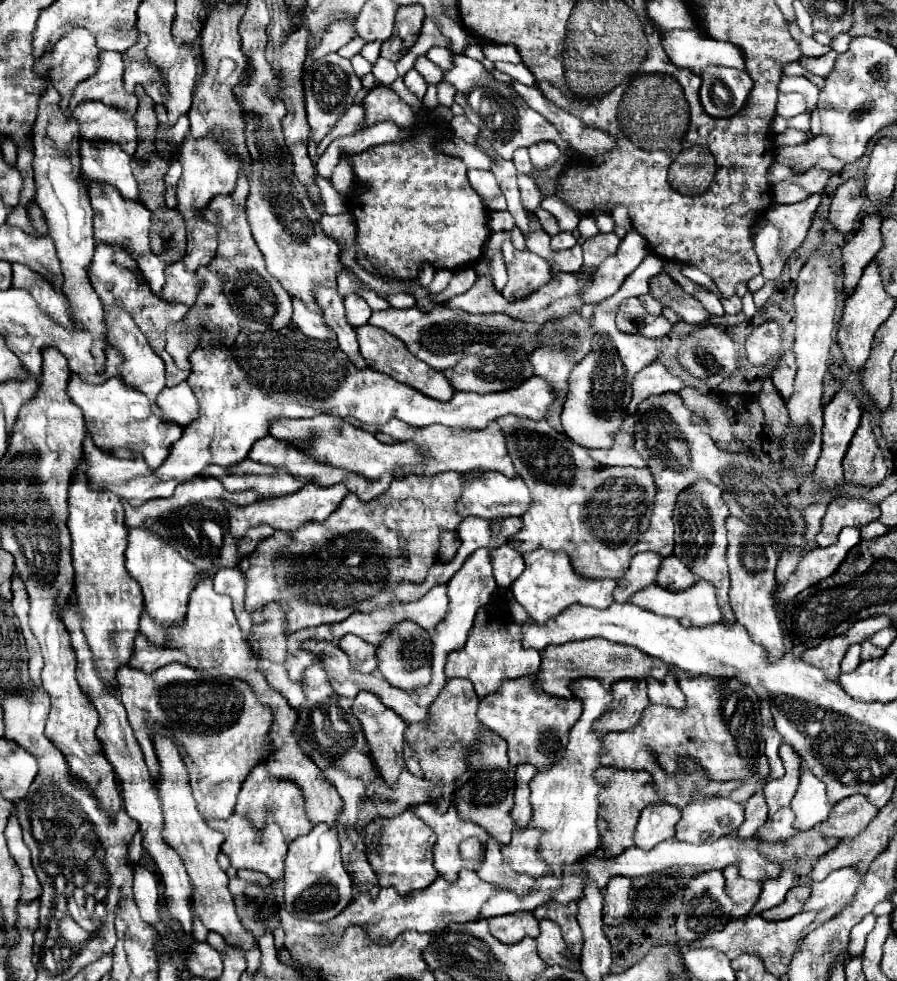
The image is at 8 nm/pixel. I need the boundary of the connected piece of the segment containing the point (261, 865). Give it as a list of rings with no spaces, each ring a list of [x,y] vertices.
[[[229,816],[225,822],[213,822],[211,826],[225,834],[225,842],[223,842],[221,850],[231,858],[233,868],[237,868],[237,870],[239,868],[249,868],[249,870],[263,872],[275,882],[283,876],[283,862],[285,862],[287,842],[285,842],[281,830],[273,824],[273,816],[267,818],[267,826],[263,830],[263,842],[255,842],[255,830],[243,816]]]

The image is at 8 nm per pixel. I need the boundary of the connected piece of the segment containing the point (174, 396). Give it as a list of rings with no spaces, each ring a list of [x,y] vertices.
[[[187,382],[161,390],[161,394],[157,396],[157,406],[169,420],[181,426],[189,426],[199,417],[198,401]]]

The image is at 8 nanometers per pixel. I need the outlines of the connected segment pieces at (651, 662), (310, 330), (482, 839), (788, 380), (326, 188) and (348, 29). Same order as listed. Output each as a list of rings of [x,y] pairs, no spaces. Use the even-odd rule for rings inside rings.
[[[589,638],[581,642],[567,642],[561,646],[549,646],[541,654],[541,668],[537,672],[537,684],[553,696],[559,698],[571,698],[569,692],[569,680],[579,680],[581,676],[589,676],[595,680],[601,680],[605,688],[609,688],[613,682],[621,678],[647,678],[653,676],[657,680],[663,680],[667,674],[667,664],[645,656],[645,652],[637,652],[637,648],[629,648],[625,644],[613,644],[609,640],[601,638]]]
[[[293,298],[293,318],[291,322],[307,336],[315,340],[327,340],[329,338],[329,326],[323,322],[323,316],[317,312],[309,312],[305,304],[299,298]]]
[[[419,804],[413,808],[413,812],[431,826],[431,830],[437,834],[437,844],[433,850],[433,858],[435,858],[435,870],[439,872],[441,878],[445,880],[457,880],[457,872],[462,869],[477,871],[477,865],[482,862],[486,848],[488,834],[481,827],[472,822],[465,822],[457,816],[455,806],[451,804],[451,808],[441,814],[437,812],[437,808],[433,804]],[[481,832],[481,836],[479,836]]]
[[[791,352],[781,354],[781,358],[777,360],[777,364],[773,366],[773,374],[771,374],[773,384],[775,384],[775,388],[781,392],[781,396],[785,400],[789,400],[789,396],[793,394],[795,370],[797,370],[797,366],[795,366],[795,358],[793,358]]]
[[[316,174],[315,183],[320,190],[324,214],[336,215],[348,211],[345,198],[334,190],[328,180]]]
[[[333,22],[329,26],[329,32],[321,38],[321,44],[313,50],[313,56],[327,56],[331,52],[337,52],[341,46],[345,46],[349,40],[357,36],[353,24],[347,22]]]

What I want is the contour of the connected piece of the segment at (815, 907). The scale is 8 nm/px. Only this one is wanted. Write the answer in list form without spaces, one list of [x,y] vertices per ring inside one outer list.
[[[855,868],[833,870],[823,882],[815,882],[811,886],[811,896],[805,902],[803,912],[815,912],[815,926],[833,918],[847,902],[851,902],[861,880],[863,876]]]

